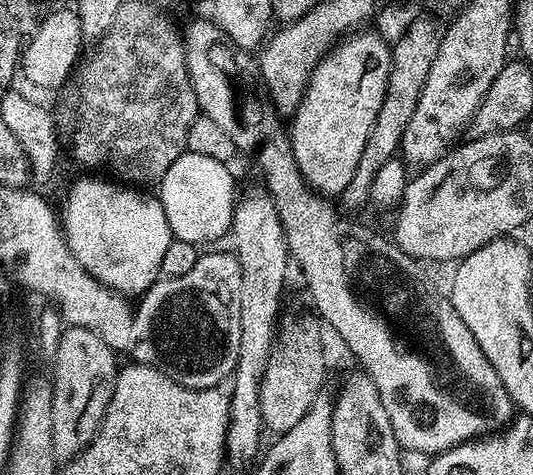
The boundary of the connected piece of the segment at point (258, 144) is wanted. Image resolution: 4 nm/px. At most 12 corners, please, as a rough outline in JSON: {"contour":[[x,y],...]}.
{"contour":[[183,26],[198,111],[257,154],[316,313],[436,456],[515,418],[395,241],[305,183],[258,59]]}

